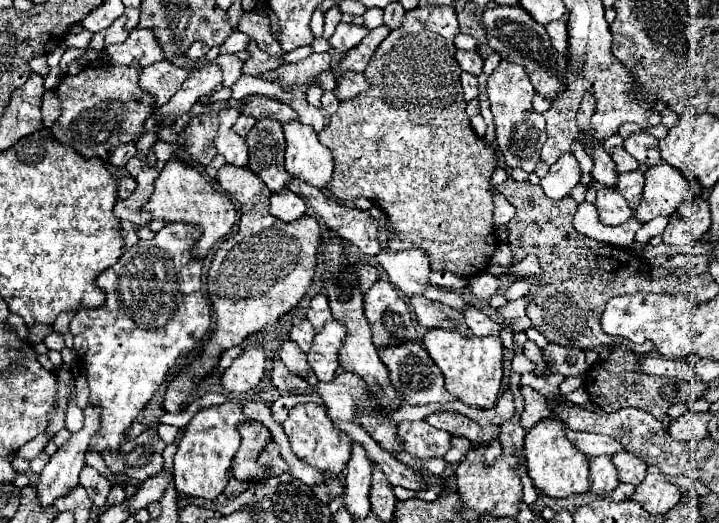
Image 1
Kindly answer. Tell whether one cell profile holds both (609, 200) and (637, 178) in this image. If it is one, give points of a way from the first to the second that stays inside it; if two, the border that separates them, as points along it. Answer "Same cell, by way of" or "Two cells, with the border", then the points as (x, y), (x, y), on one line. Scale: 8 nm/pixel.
Two cells, with the border (618, 189), (619, 192), (623, 194), (624, 199), (626, 199), (628, 205), (630, 206), (630, 209), (634, 213)

